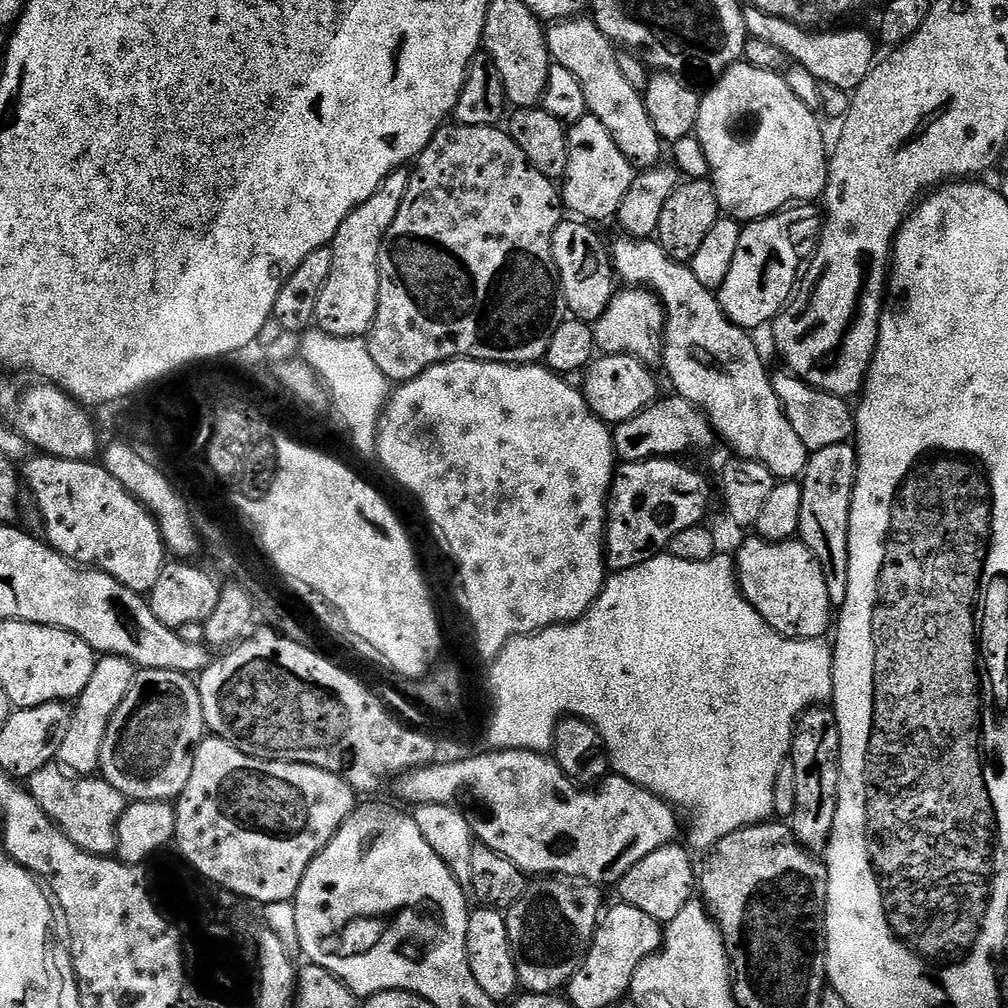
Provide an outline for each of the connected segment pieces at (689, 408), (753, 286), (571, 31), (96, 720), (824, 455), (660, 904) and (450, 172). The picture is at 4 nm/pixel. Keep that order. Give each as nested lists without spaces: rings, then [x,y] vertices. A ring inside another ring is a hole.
[[[675,394],[661,395],[656,403],[642,411],[629,420],[615,425],[612,428],[612,448],[616,451],[621,461],[650,460],[653,458],[678,458],[682,452],[704,452],[712,443],[717,443],[718,437],[712,430],[712,423],[708,421],[708,415],[694,402]]]
[[[804,202],[799,206],[789,206],[772,216],[764,216],[760,220],[745,223],[740,229],[738,251],[734,253],[734,262],[730,262],[730,270],[726,274],[726,282],[722,282],[718,289],[718,299],[726,318],[740,328],[753,330],[771,325],[776,317],[784,311],[788,301],[792,299],[798,281],[802,276],[800,263],[807,261],[815,252],[820,242],[822,227],[822,212],[815,203]]]
[[[569,18],[553,23],[547,29],[548,53],[555,63],[566,66],[578,82],[582,82],[582,94],[586,94],[588,115],[598,118],[614,142],[618,142],[618,150],[626,154],[626,158],[637,169],[655,168],[661,163],[660,147],[662,141],[658,130],[654,130],[654,122],[650,122],[650,114],[646,110],[646,102],[639,87],[632,85],[630,77],[624,73],[620,60],[616,57],[617,45],[602,34],[595,19]]]
[[[101,655],[97,659],[94,674],[90,674],[86,690],[82,690],[82,694],[74,701],[72,721],[66,730],[66,738],[62,738],[58,760],[69,773],[76,776],[91,776],[99,769],[102,738],[106,738],[106,726],[114,710],[122,706],[122,698],[126,698],[126,690],[130,690],[137,671],[131,660],[121,656]]]
[[[846,443],[826,446],[826,450],[811,453],[800,485],[802,514],[798,536],[814,554],[814,558],[818,558],[818,566],[822,566],[832,607],[839,610],[846,602],[848,593],[848,527],[852,495],[856,485],[855,447]]]
[[[673,842],[646,854],[638,866],[634,866],[620,879],[619,899],[623,903],[642,910],[642,914],[650,914],[650,918],[659,920],[661,925],[668,925],[671,920],[686,906],[694,896],[694,864],[688,857],[687,847],[679,848],[679,843]]]
[[[453,123],[452,128],[449,126],[441,126],[439,130],[432,136],[432,141],[421,150],[419,156],[414,161],[414,167],[411,169],[408,178],[408,189],[406,190],[406,198],[402,202],[402,206],[398,210],[398,218],[394,218],[394,222],[390,226],[390,230],[384,235],[384,239],[380,241],[380,285],[378,286],[378,310],[374,314],[374,322],[372,329],[369,330],[366,343],[370,350],[370,358],[374,358],[374,362],[378,366],[378,370],[382,370],[382,374],[389,382],[403,382],[405,380],[413,380],[418,378],[418,374],[422,374],[427,368],[433,368],[436,364],[442,364],[446,360],[489,360],[495,364],[534,364],[543,361],[546,350],[550,346],[550,338],[554,338],[554,330],[558,330],[561,320],[565,319],[566,309],[564,307],[564,295],[560,289],[560,275],[556,269],[554,262],[554,250],[552,249],[552,239],[554,238],[554,230],[560,225],[562,219],[562,192],[558,187],[557,181],[546,178],[546,174],[538,174],[538,170],[528,161],[526,154],[522,154],[522,146],[518,146],[518,142],[514,142],[514,138],[509,136],[503,127],[493,126],[466,126],[465,124]]]

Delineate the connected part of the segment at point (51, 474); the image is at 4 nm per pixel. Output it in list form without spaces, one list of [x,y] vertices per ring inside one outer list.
[[[36,454],[23,461],[22,488],[27,499],[28,496],[32,499],[32,520],[44,527],[42,539],[48,547],[77,566],[110,574],[110,578],[122,582],[122,586],[130,590],[141,594],[151,593],[166,563],[166,549],[160,527],[155,516],[128,493],[100,462]]]

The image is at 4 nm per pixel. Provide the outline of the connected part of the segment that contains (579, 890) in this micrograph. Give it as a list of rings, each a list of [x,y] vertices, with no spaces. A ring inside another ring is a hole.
[[[541,876],[529,883],[520,901],[507,909],[508,941],[512,943],[513,957],[518,961],[516,978],[519,987],[525,992],[559,993],[568,983],[568,979],[578,970],[584,961],[589,946],[600,922],[605,907],[604,896],[599,887],[571,876]]]

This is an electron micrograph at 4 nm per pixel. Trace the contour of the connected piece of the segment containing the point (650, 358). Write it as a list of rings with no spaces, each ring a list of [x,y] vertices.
[[[630,286],[613,295],[593,332],[596,347],[605,355],[631,355],[647,364],[654,364],[663,353],[664,321],[666,313],[656,294],[642,286]]]

